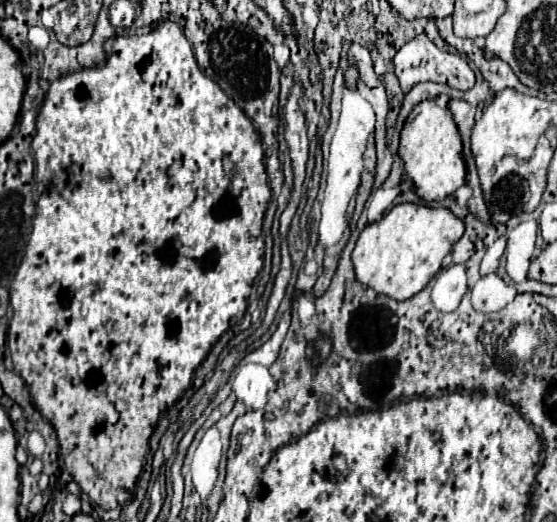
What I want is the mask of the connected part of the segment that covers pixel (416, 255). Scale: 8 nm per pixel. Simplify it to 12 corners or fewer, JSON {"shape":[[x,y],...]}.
{"shape":[[400,203],[366,225],[356,279],[406,301],[462,237],[450,209]]}

